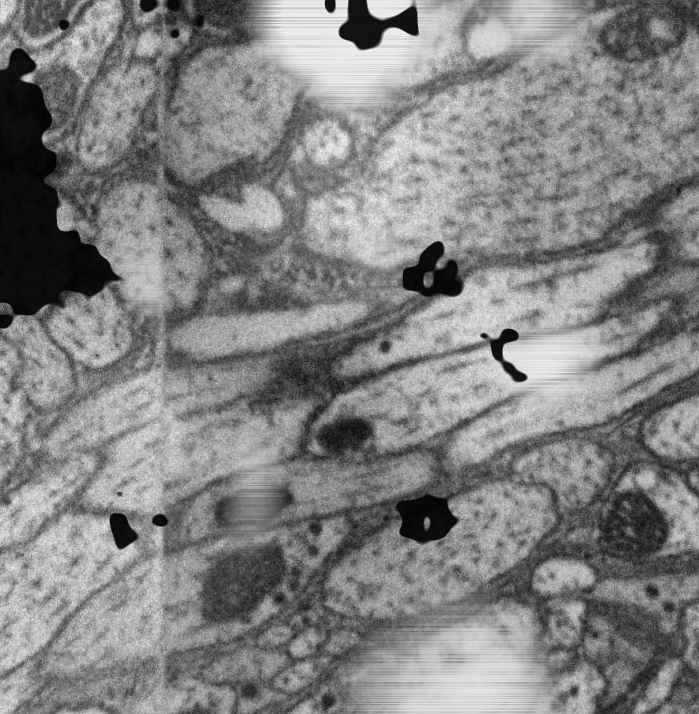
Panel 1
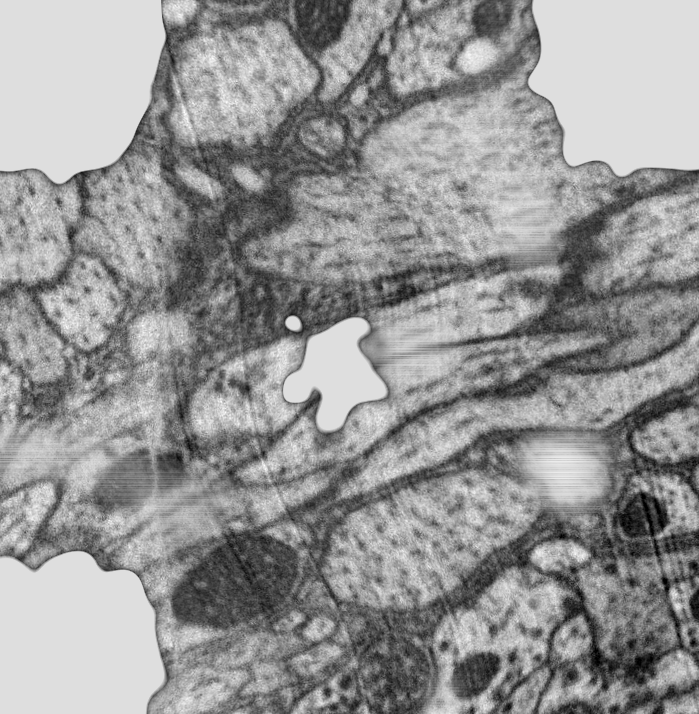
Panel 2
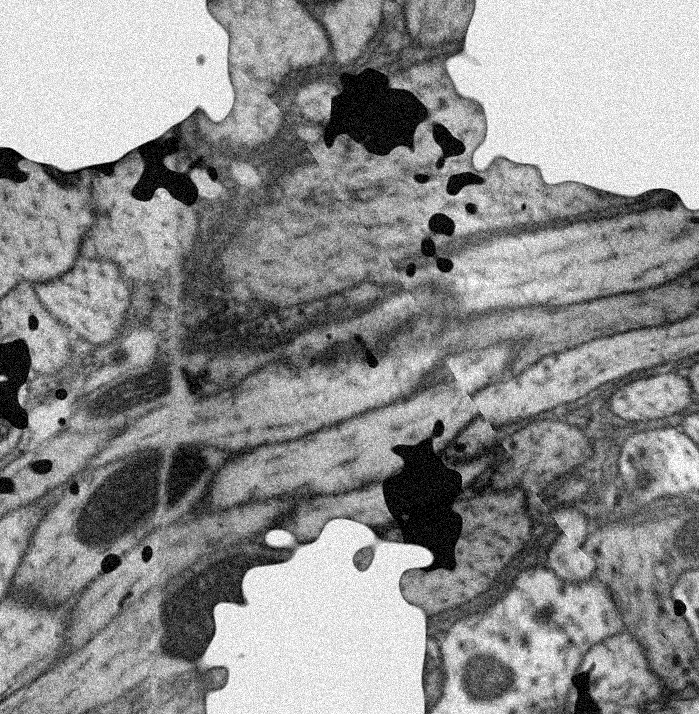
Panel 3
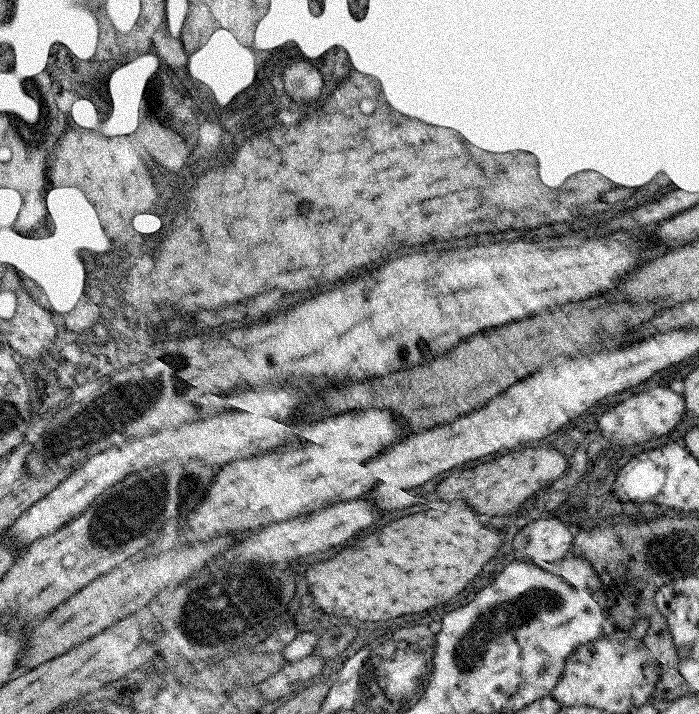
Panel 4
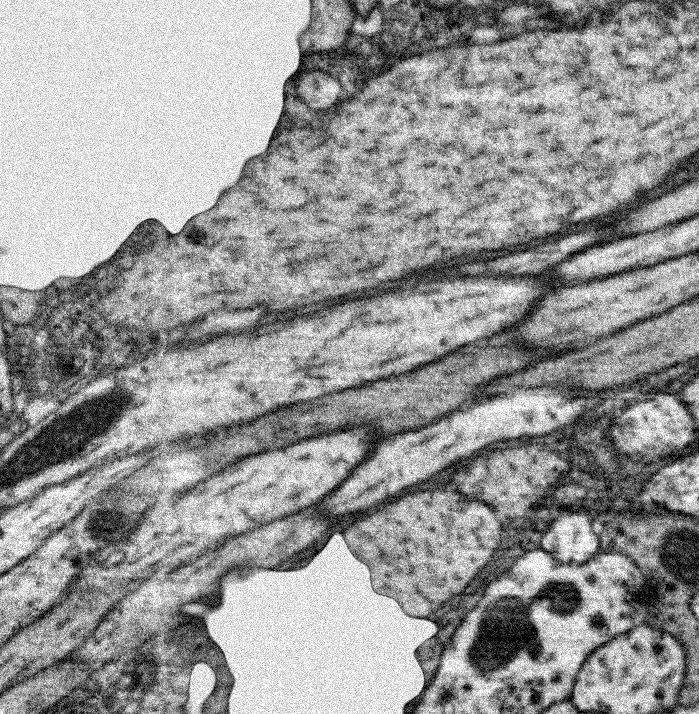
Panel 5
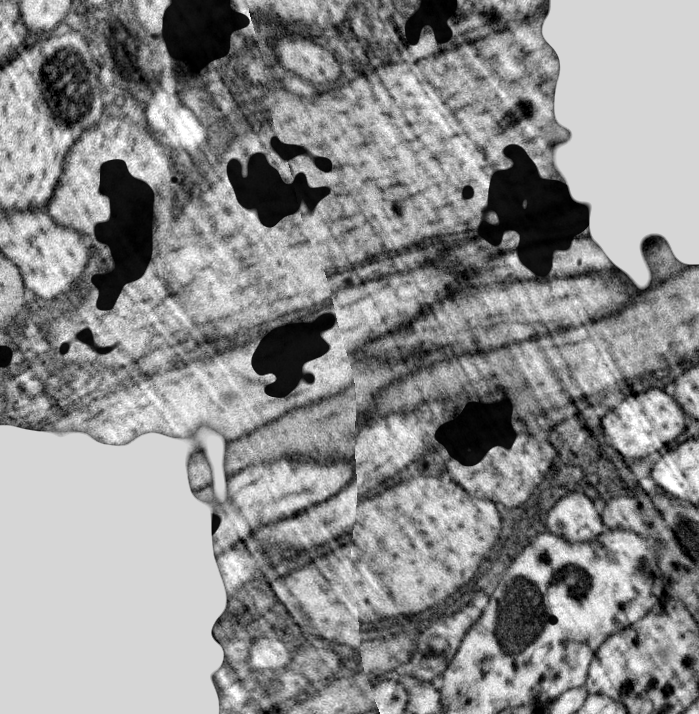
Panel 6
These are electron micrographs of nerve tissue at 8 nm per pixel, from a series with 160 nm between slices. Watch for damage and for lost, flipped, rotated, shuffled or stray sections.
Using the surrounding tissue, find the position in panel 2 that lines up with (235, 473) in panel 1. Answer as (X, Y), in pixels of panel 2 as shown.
(225, 478)

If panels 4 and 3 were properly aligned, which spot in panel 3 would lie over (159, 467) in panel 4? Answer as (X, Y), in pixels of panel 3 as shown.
(151, 465)

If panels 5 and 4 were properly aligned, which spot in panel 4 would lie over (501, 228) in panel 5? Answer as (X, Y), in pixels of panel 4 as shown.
(468, 216)

